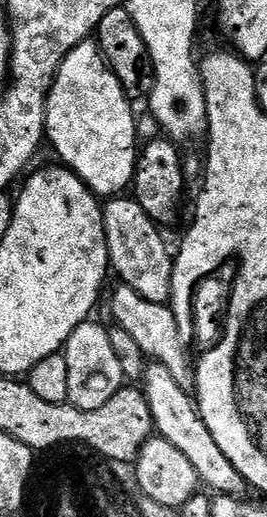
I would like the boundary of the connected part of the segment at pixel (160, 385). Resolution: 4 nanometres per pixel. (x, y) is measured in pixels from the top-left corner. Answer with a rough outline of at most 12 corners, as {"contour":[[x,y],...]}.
{"contour":[[147,363],[144,391],[161,439],[209,491],[245,497],[248,485],[216,446],[191,393]]}

